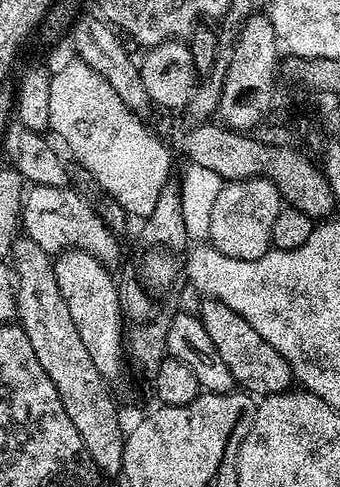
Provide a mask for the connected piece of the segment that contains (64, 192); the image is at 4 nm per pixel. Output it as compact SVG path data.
M32 185L25 192L22 202L22 229L49 255L81 249L109 267L115 266L115 261L120 257L120 237L72 187Z

